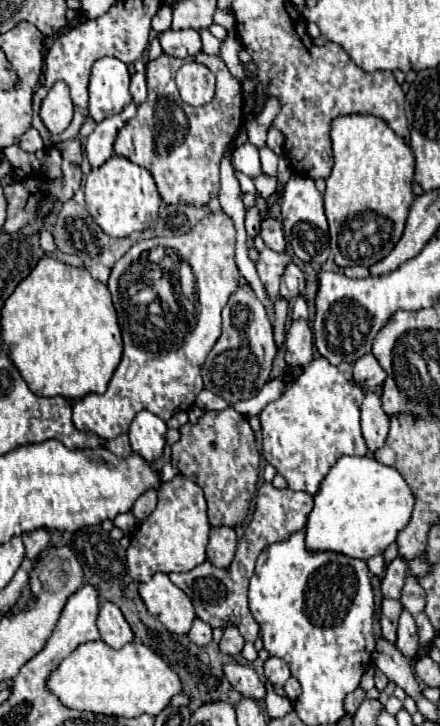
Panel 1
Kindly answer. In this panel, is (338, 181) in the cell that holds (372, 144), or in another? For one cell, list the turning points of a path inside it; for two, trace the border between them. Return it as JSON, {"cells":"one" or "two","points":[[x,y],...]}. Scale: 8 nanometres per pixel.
{"cells":"one","points":[[341,181]]}

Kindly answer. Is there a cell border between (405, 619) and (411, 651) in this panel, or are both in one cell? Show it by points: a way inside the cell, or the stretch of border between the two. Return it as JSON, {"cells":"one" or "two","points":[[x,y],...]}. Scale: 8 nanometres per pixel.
{"cells":"one","points":[[406,638]]}

